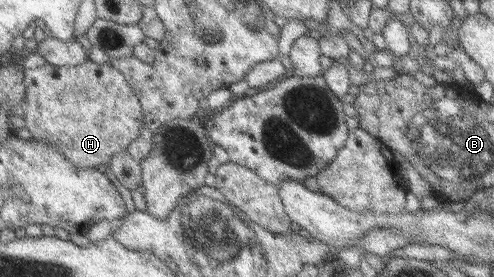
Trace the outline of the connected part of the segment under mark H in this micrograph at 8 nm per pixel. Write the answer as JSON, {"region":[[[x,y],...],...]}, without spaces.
{"region":[[[90,59],[72,67],[56,67],[45,63],[37,68],[25,69],[25,83],[27,96],[20,105],[24,111],[25,129],[32,139],[60,147],[66,159],[78,168],[109,165],[116,154],[128,151],[130,143],[140,136],[142,128],[146,126],[146,115],[137,93],[122,71],[111,64],[98,65]]]}

